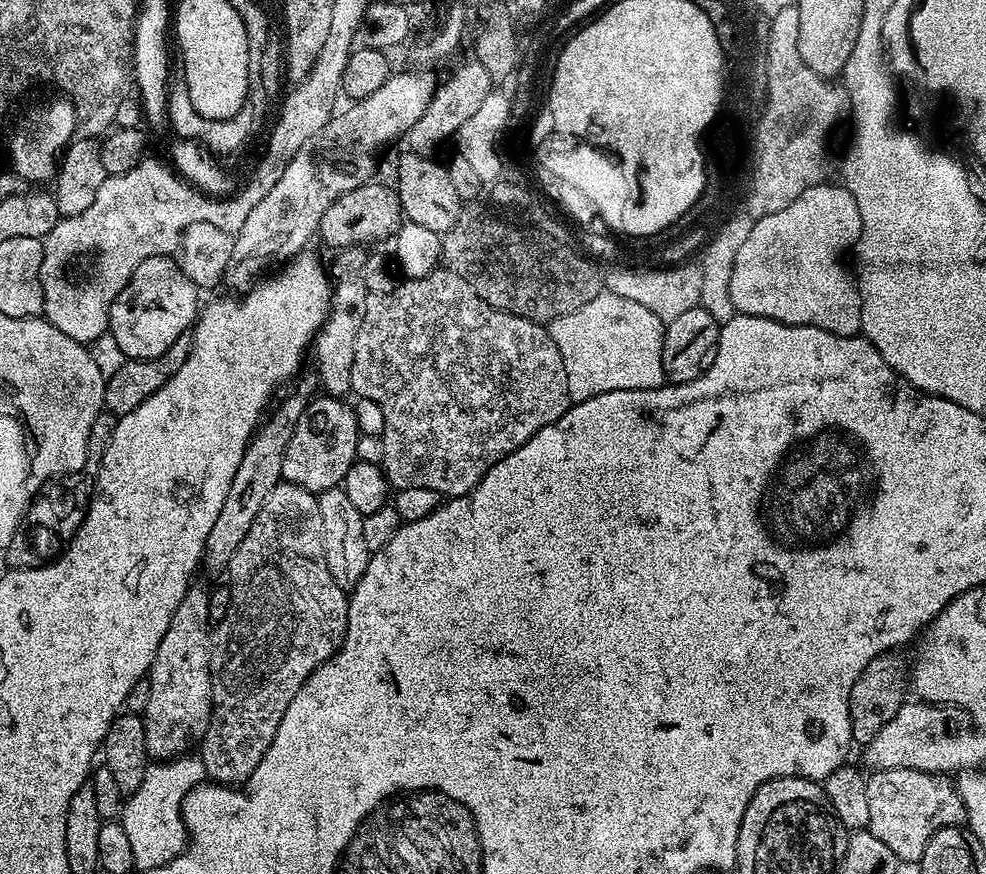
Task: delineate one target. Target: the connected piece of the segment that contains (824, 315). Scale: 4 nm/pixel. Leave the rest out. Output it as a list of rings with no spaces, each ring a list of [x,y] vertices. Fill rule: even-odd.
[[[832,183],[815,184],[806,190],[802,190],[802,194],[798,194],[798,198],[794,198],[794,202],[790,202],[790,206],[778,210],[778,214],[766,214],[759,217],[753,223],[750,235],[746,237],[746,242],[742,242],[742,247],[738,249],[738,258],[734,258],[734,270],[730,274],[730,300],[734,302],[739,315],[770,318],[783,324],[818,326],[830,334],[838,334],[839,336],[854,336],[861,331],[862,302],[860,301],[860,289],[854,279],[853,273],[850,271],[849,265],[848,268],[844,265],[844,251],[847,248],[849,251],[859,238],[862,218],[858,214],[858,202],[854,202],[854,198],[850,195],[848,189],[839,183],[836,183],[837,185]]]

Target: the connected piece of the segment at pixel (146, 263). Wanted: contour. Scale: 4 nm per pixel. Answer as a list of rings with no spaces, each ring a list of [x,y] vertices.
[[[155,256],[154,258],[146,258],[134,270],[134,274],[130,278],[128,285],[120,291],[118,298],[110,306],[110,322],[108,323],[108,332],[114,336],[118,347],[122,350],[122,354],[129,360],[145,360],[146,358],[158,358],[158,354],[166,354],[166,350],[170,350],[170,346],[174,346],[174,342],[179,336],[185,335],[195,325],[196,317],[202,307],[201,289],[190,278],[186,278],[186,274],[180,269],[179,263],[172,256]]]

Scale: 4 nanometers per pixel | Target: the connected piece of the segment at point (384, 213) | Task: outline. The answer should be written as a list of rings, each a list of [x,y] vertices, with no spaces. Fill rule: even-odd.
[[[369,182],[349,192],[339,193],[332,205],[322,211],[318,229],[319,239],[324,239],[332,250],[369,246],[379,240],[391,241],[402,223],[400,199],[395,187]]]

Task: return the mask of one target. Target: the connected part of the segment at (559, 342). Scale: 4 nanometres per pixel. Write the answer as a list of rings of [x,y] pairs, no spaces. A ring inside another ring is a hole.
[[[603,291],[591,302],[586,302],[586,305],[580,307],[573,314],[563,315],[562,318],[556,318],[549,321],[547,325],[548,333],[554,339],[555,345],[558,347],[559,353],[563,358],[563,366],[566,369],[567,388],[569,399],[573,403],[580,403],[596,397],[598,394],[609,393],[611,390],[638,390],[638,389],[654,389],[661,387],[666,380],[664,375],[664,367],[662,366],[662,342],[664,341],[665,323],[663,323],[654,312],[650,312],[645,306],[637,304],[633,300],[629,300],[620,294],[610,291]]]

